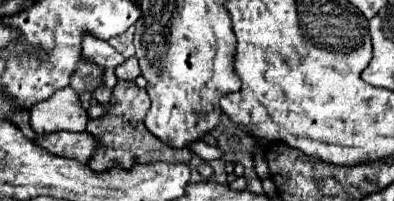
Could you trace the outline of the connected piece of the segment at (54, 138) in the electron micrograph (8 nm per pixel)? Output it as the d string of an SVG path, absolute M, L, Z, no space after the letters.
M55 131L47 135L37 135L35 145L43 147L45 151L57 157L75 159L81 163L87 163L97 147L95 139L89 137L87 133L71 133L71 131Z

